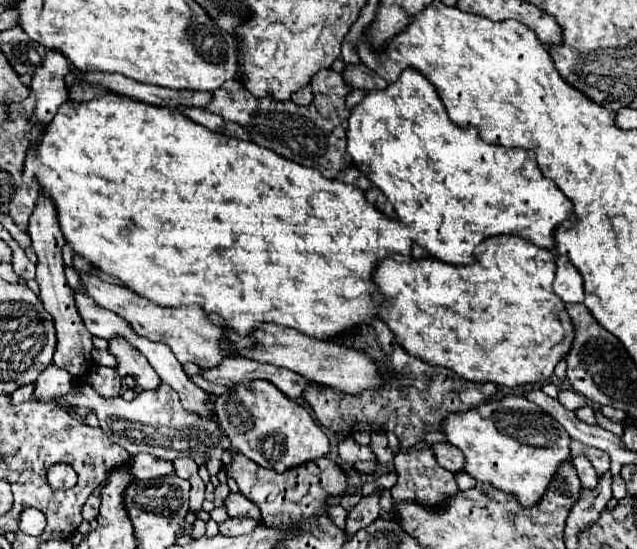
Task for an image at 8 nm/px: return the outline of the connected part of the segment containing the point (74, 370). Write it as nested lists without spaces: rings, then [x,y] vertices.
[[[39,196],[37,204],[35,204],[35,212],[29,218],[29,228],[27,228],[31,240],[33,240],[33,250],[37,252],[37,282],[41,288],[41,302],[47,308],[47,312],[53,316],[55,320],[55,330],[57,330],[57,352],[53,356],[53,364],[63,366],[71,372],[73,378],[83,378],[91,366],[91,334],[89,330],[83,326],[83,320],[79,318],[79,312],[75,310],[75,302],[73,302],[73,290],[67,286],[67,280],[63,278],[63,258],[61,258],[61,248],[65,244],[59,220],[57,220],[57,210],[51,202],[51,198],[47,196]]]

